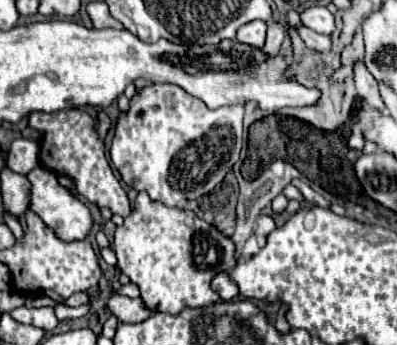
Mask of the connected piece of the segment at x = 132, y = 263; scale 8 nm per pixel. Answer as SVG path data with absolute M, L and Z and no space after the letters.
M141 191L135 199L133 211L125 217L123 225L115 231L115 255L121 273L125 273L133 283L141 289L141 299L147 307L157 307L157 311L177 315L185 307L205 307L219 301L219 295L209 287L213 275L223 269L231 269L235 263L233 257L233 241L221 235L213 225L207 225L193 211L181 211L175 207L165 207L159 201L149 199L145 191Z

